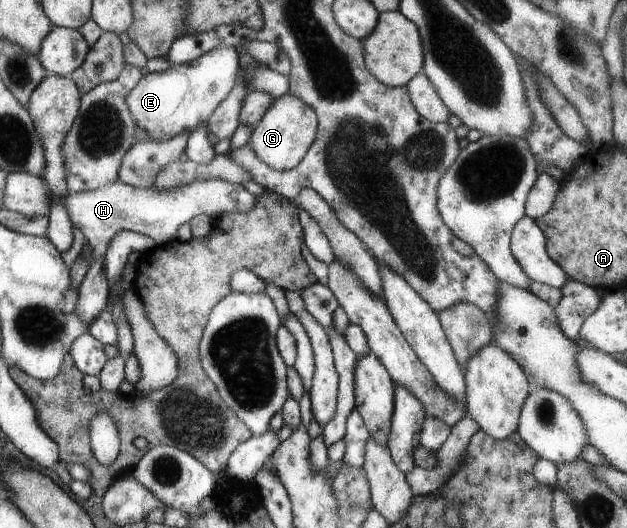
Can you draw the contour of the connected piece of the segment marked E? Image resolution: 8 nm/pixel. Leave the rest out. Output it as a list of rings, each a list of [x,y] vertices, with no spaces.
[[[214,46],[210,52],[206,52],[202,56],[195,58],[192,62],[178,64],[178,66],[170,65],[166,70],[158,72],[148,72],[142,76],[140,80],[126,94],[126,104],[136,126],[140,126],[142,130],[146,130],[146,134],[150,136],[147,140],[154,142],[164,142],[174,138],[176,134],[180,134],[182,130],[188,132],[188,136],[196,130],[198,124],[204,124],[208,131],[208,118],[214,112],[214,108],[226,98],[226,94],[232,88],[236,80],[238,71],[238,55],[232,46]]]

